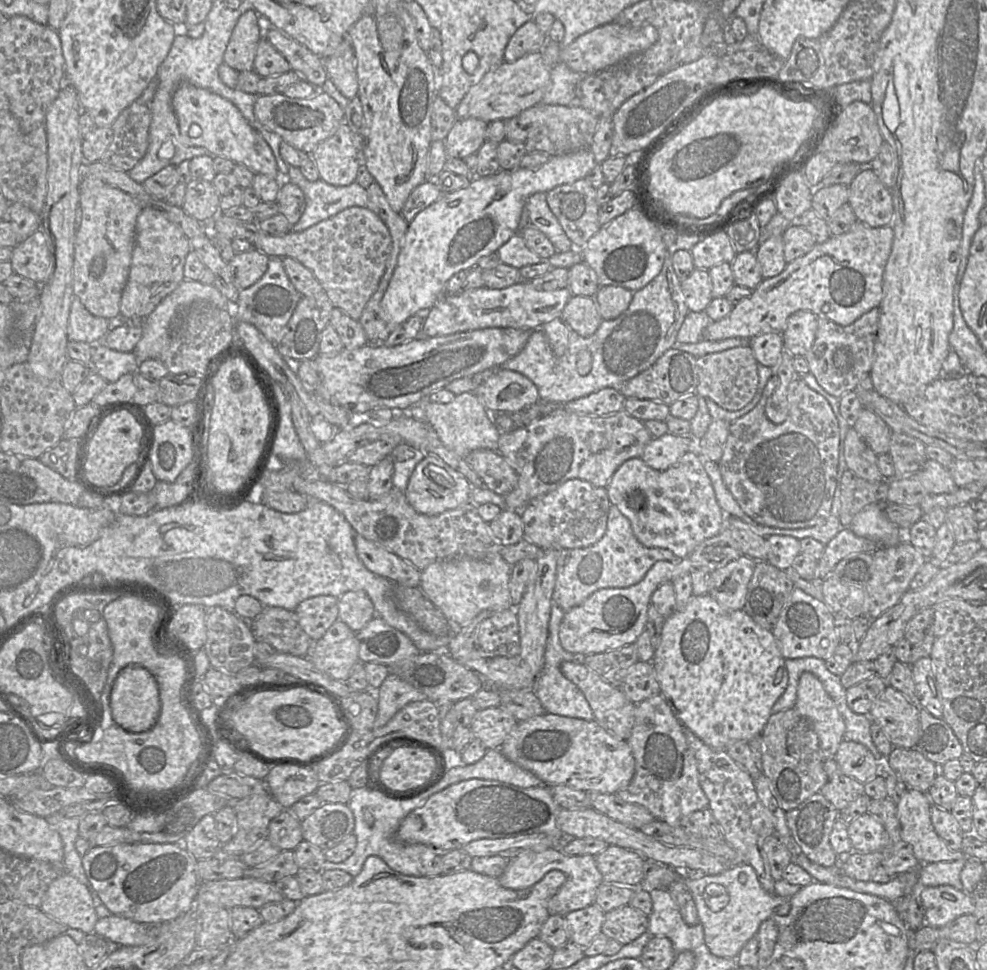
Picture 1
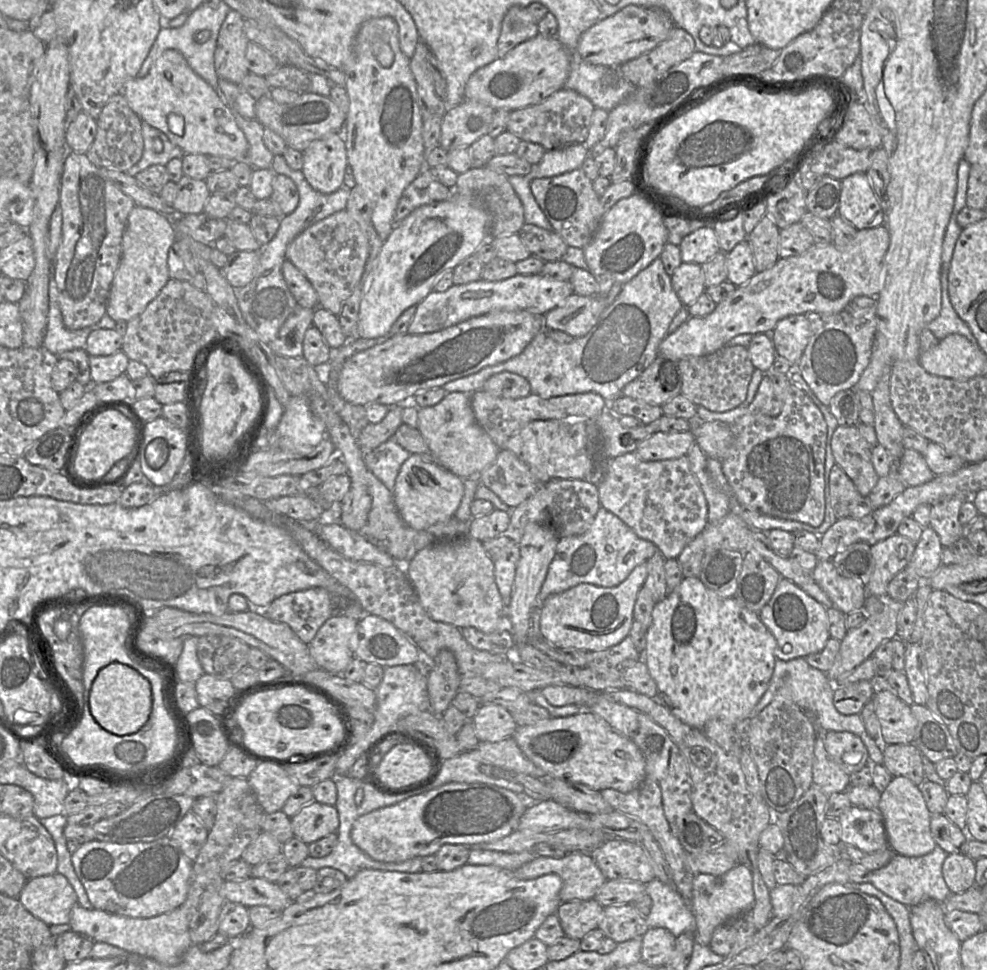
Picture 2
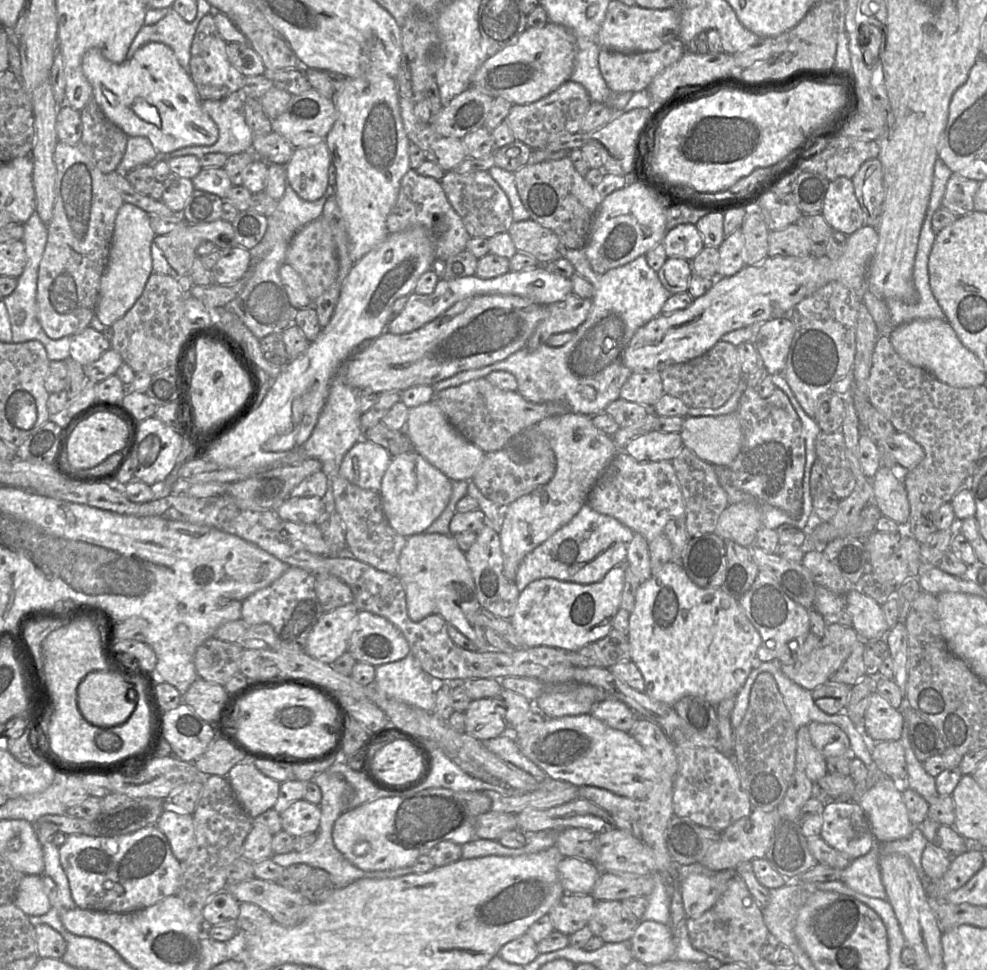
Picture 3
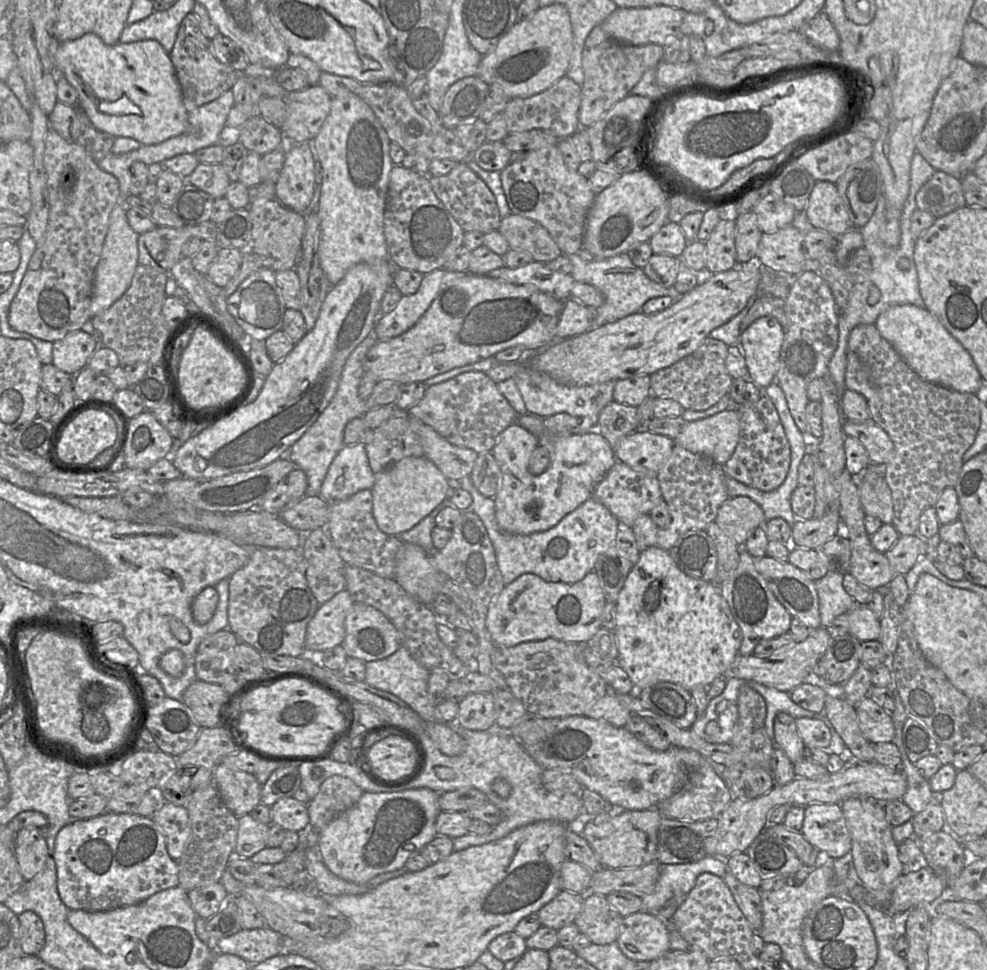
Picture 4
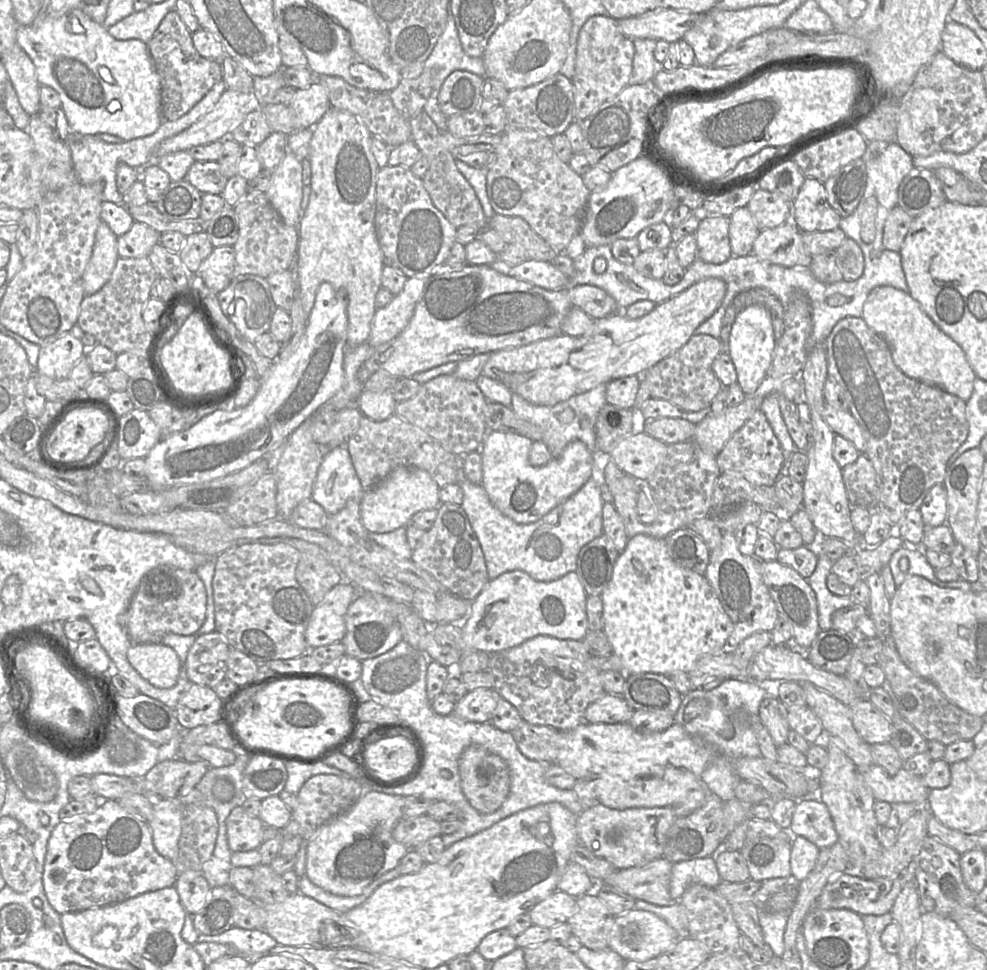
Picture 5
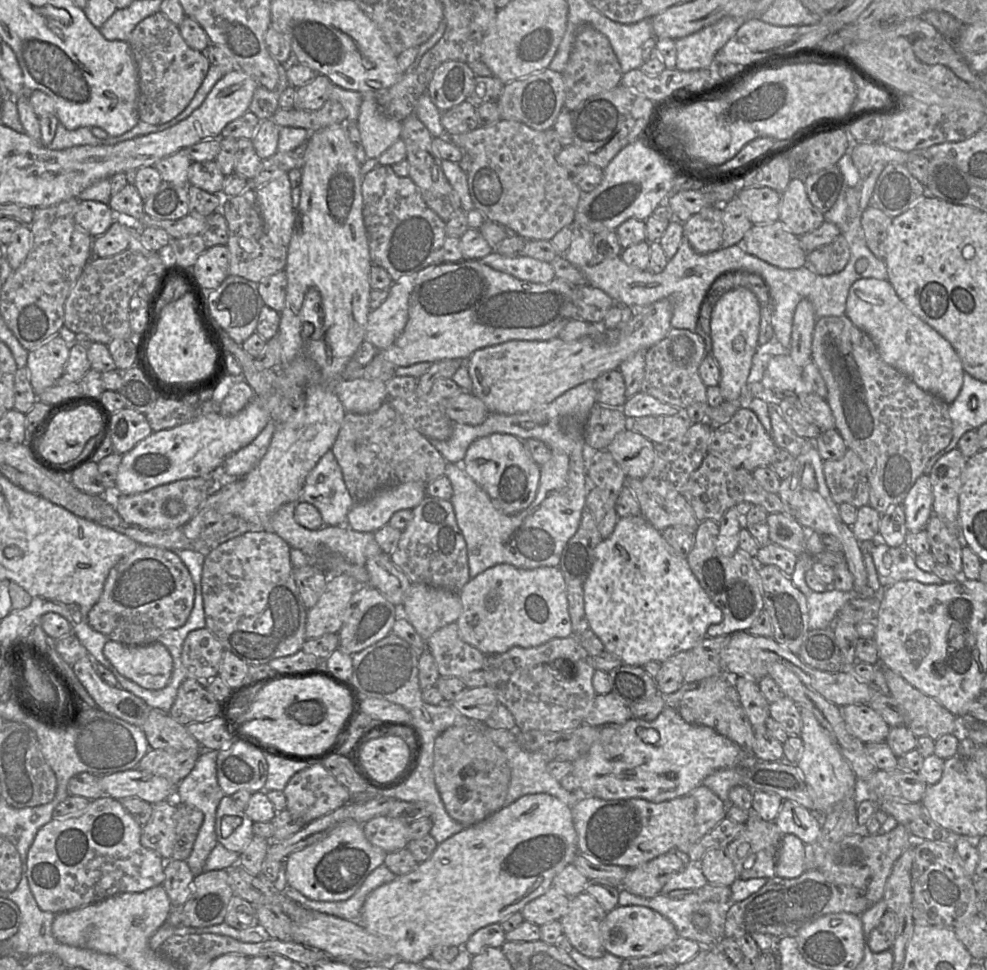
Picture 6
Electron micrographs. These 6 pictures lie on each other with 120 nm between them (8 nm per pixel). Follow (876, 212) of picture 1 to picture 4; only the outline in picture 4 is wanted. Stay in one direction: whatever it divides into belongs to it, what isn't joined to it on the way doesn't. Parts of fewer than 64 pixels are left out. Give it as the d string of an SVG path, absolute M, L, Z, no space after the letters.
M816 181L804 211L813 226L834 236L855 228L835 183Z

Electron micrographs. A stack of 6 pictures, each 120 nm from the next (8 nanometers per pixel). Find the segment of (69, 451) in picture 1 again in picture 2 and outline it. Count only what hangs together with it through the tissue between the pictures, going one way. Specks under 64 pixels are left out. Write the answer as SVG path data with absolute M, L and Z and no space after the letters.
M59 426L35 440L23 457L33 465L65 475L71 444L72 432Z

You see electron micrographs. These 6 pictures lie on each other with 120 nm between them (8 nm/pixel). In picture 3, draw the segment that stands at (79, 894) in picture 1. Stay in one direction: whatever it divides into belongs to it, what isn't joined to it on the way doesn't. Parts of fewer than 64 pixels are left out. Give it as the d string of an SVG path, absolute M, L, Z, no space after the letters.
M25 875L17 889L14 903L28 916L46 914L51 903L46 893L44 875Z

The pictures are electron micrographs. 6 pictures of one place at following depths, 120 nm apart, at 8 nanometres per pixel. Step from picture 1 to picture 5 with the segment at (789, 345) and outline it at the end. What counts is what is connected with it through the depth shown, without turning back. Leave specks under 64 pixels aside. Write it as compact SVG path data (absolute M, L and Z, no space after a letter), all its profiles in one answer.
M751 305L737 314L723 351L730 355L737 373L736 383L746 396L753 394L769 375L775 344L772 318L765 308Z

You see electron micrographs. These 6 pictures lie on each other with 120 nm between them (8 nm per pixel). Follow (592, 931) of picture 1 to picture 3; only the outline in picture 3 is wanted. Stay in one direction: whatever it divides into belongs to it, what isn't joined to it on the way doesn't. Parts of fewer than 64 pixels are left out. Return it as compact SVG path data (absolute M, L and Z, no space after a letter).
M564 894L560 901L547 914L554 930L567 936L587 926L596 900L591 894Z

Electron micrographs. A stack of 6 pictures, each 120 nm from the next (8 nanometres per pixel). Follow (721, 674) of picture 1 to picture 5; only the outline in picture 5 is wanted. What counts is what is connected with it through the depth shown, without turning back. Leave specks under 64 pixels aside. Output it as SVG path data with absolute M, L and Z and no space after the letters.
M645 534L628 538L614 565L611 580L601 594L602 631L606 634L626 675L654 673L668 676L673 672L688 673L704 655L726 650L733 623L706 578L673 561L665 539Z

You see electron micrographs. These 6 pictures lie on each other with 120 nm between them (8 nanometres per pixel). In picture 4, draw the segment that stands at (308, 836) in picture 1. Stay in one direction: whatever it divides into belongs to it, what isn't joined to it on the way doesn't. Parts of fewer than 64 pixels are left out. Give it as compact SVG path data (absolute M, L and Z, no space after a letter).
M293 797L279 799L270 807L272 823L285 831L305 832L310 824L307 805Z

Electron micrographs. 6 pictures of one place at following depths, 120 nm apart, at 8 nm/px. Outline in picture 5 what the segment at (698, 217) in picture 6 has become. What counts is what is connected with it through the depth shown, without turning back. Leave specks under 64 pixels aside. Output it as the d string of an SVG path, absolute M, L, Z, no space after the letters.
M707 216L700 220L695 232L698 259L722 264L732 257L729 227L730 218L726 216Z

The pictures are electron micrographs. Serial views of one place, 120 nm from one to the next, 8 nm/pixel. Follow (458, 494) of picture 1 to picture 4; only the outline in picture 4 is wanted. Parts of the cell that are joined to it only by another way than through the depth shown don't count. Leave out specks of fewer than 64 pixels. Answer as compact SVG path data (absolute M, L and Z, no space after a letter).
M407 457L376 474L371 489L373 516L379 529L388 535L410 530L447 498L449 481L426 457Z

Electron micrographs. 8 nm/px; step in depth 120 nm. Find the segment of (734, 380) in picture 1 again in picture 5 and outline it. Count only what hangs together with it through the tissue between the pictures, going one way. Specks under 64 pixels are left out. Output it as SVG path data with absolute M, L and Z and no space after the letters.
M696 333L692 335L679 350L642 374L651 398L666 400L687 412L696 412L708 407L723 388L712 370L713 361L723 350L724 344L718 338Z

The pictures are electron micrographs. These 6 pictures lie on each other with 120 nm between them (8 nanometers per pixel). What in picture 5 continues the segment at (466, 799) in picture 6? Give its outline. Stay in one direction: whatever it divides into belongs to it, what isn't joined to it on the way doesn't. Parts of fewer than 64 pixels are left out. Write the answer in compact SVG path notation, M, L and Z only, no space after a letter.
M478 745L467 747L458 761L461 788L469 804L481 814L491 814L506 801L511 787L508 765L498 755Z

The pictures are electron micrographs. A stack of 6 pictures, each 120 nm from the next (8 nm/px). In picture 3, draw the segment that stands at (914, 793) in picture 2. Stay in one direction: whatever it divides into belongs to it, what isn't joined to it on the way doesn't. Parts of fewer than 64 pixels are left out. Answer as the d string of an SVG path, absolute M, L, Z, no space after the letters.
M882 777L858 799L858 805L880 843L908 838L916 827L909 819L903 790L891 778Z

